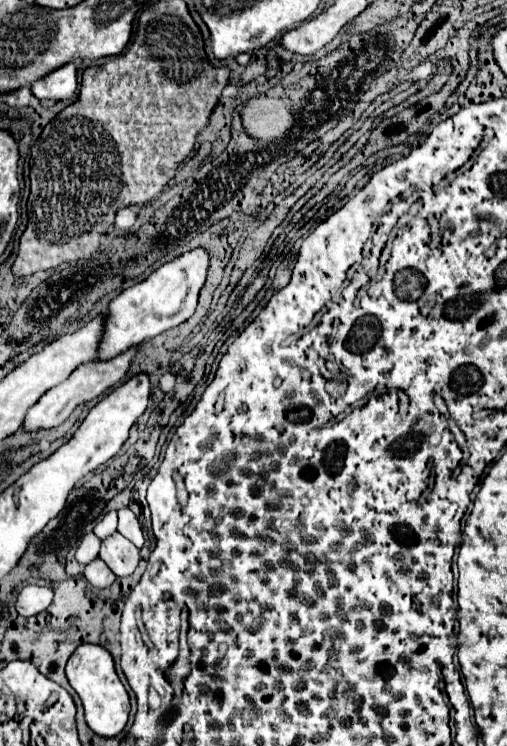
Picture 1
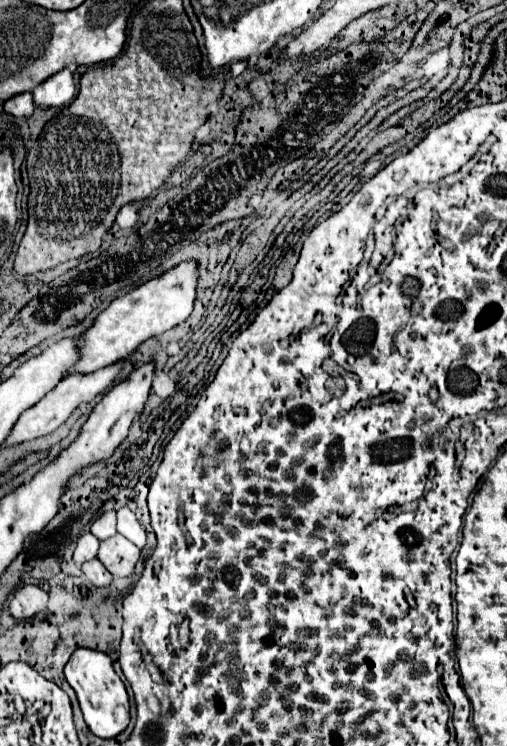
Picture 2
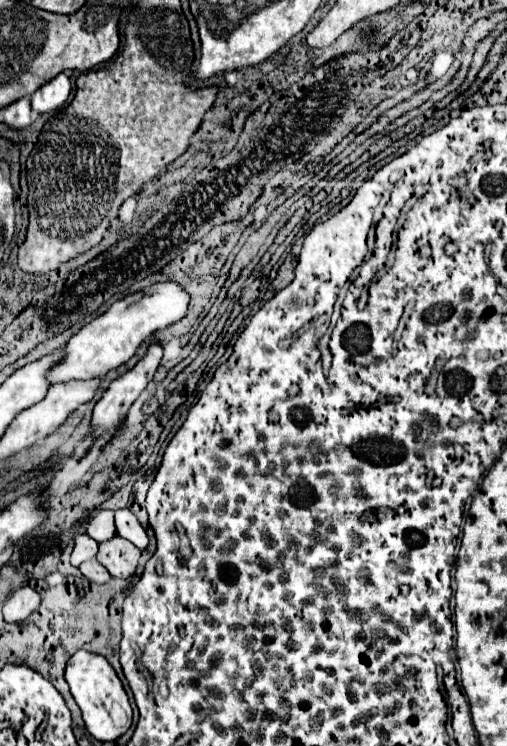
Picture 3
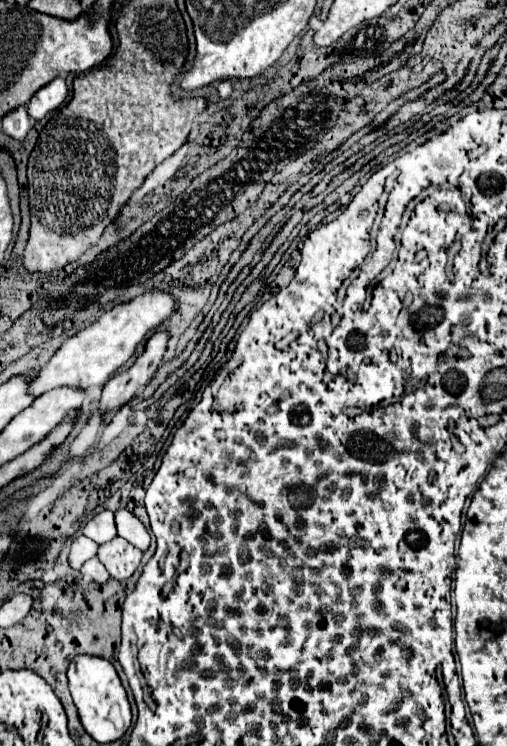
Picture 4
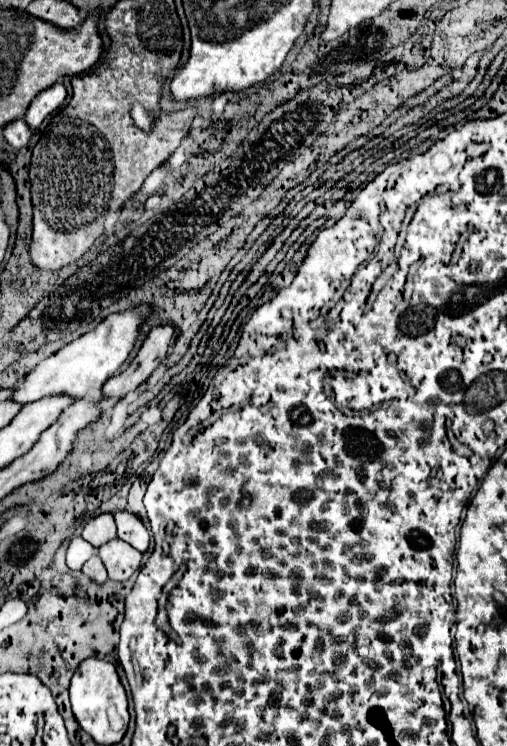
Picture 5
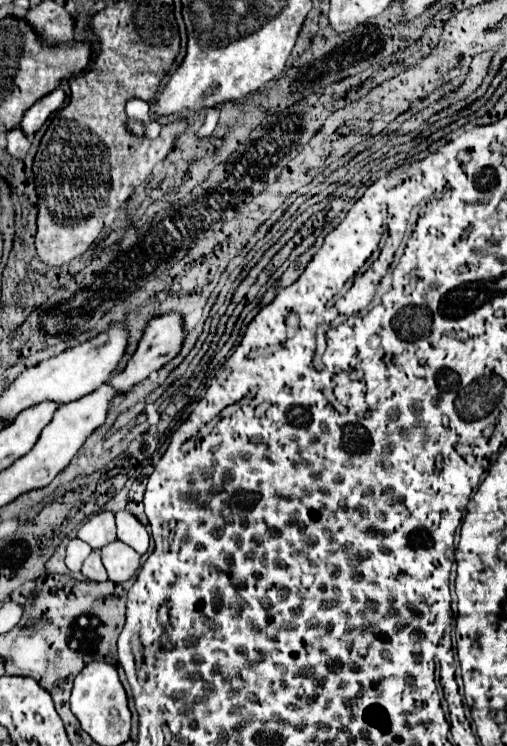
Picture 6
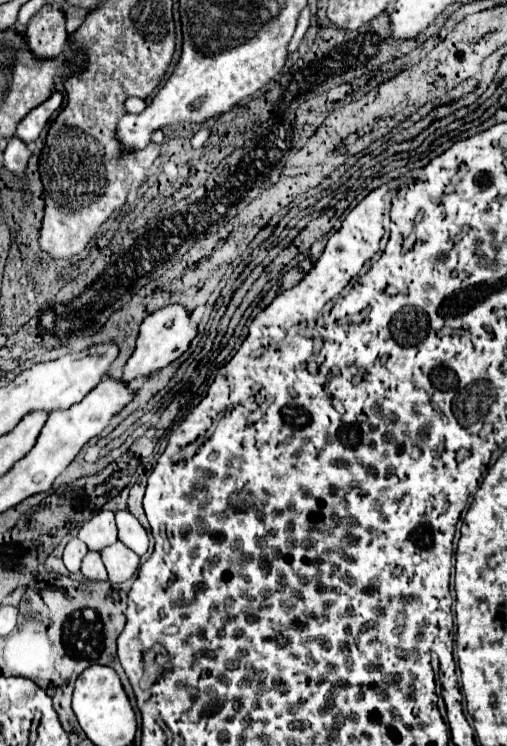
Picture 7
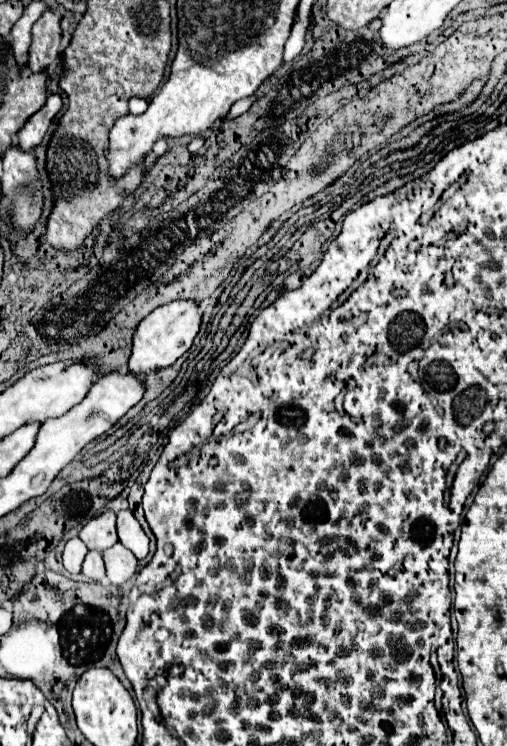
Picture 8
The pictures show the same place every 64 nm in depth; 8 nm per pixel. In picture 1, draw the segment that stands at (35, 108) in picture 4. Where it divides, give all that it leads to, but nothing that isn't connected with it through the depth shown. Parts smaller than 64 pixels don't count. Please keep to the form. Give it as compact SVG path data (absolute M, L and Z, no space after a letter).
M68 62L32 84L32 94L38 100L68 100L78 88L76 64Z

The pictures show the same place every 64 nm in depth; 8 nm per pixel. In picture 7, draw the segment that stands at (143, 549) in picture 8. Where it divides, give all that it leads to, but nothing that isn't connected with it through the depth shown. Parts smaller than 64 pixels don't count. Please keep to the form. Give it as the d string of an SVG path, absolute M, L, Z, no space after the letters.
M128 510L116 512L116 526L118 540L134 550L138 556L144 556L148 550L148 532L144 530L144 526Z

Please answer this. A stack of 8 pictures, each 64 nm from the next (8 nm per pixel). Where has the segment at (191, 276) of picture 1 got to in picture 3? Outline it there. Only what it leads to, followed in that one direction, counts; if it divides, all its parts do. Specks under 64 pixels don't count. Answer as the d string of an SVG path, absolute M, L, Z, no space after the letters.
M174 280L156 282L140 292L116 300L104 314L94 318L76 336L68 340L64 362L48 374L50 382L56 384L72 378L88 380L88 378L108 374L110 370L128 362L148 336L182 320L188 312L188 304L190 304L190 294L182 284Z

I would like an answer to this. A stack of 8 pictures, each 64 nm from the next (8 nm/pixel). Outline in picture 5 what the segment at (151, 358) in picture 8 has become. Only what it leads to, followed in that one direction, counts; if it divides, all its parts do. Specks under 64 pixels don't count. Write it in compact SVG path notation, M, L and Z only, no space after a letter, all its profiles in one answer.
M170 324L152 328L148 338L142 344L138 356L132 360L132 364L124 372L112 376L104 384L104 388L102 388L104 398L122 400L132 390L138 390L138 386L144 384L150 378L150 374L158 368L158 364L168 356L168 350L174 344L174 338L176 338L176 332Z

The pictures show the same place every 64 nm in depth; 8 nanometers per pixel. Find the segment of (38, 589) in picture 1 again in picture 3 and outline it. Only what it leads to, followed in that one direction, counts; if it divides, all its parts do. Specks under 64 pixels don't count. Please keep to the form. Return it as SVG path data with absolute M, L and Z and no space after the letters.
M22 586L18 588L2 606L2 612L4 612L4 620L14 624L14 622L22 622L26 620L34 610L40 608L40 602L42 602L42 596L36 588L30 588L30 586Z

